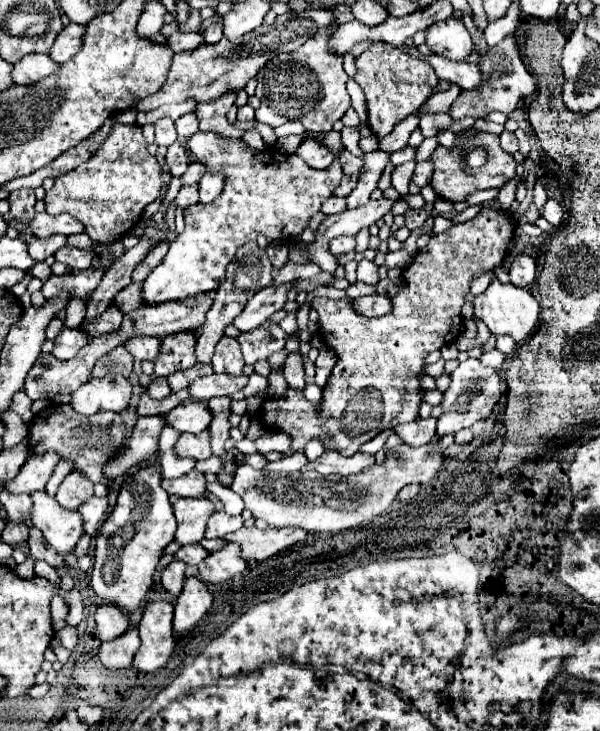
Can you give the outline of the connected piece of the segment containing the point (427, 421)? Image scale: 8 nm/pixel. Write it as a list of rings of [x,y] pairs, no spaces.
[[[417,418],[407,424],[395,426],[395,434],[403,438],[405,444],[409,446],[425,446],[431,442],[431,436],[435,436],[435,418]]]

